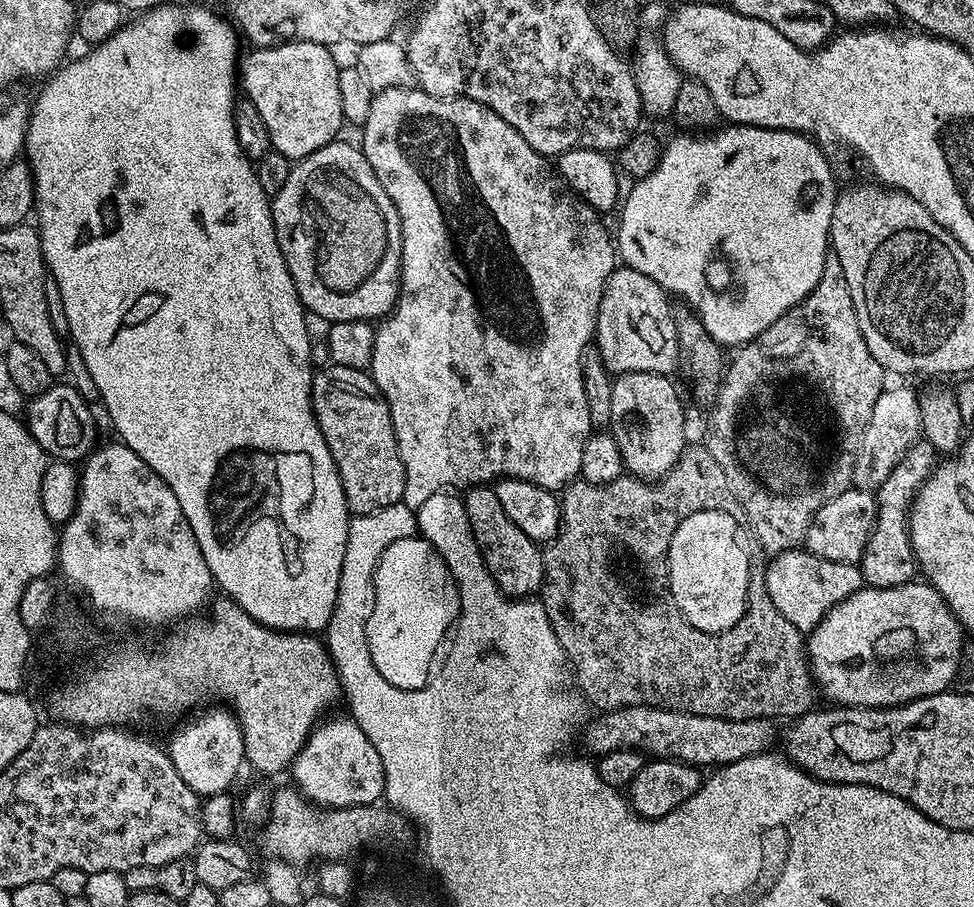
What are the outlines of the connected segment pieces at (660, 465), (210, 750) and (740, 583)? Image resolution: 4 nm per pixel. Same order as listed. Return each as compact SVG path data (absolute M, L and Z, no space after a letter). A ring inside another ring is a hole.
M621 372L613 379L614 394L610 394L610 435L618 442L618 450L624 459L625 469L641 480L658 482L676 465L684 453L684 408L680 396L668 376L653 372Z
M216 708L186 721L166 744L166 751L174 762L174 770L182 774L182 782L201 798L227 793L240 772L240 764L245 763L240 723L231 711L219 712Z
M694 514L679 523L674 537L668 540L668 588L675 605L692 626L706 633L720 633L734 627L747 608L748 590L752 581L750 562L754 555L746 546L746 536L738 524L722 514Z

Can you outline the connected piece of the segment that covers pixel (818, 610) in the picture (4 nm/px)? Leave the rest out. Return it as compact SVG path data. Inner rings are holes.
M807 550L777 552L771 557L772 565L768 573L762 576L768 588L774 606L781 612L799 632L805 634L817 628L824 620L824 615L835 604L841 604L850 594L862 587L859 567L855 564L830 562L826 558L816 556Z

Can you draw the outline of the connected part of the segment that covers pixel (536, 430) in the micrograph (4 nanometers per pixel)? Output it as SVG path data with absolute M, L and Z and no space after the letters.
M412 86L377 91L370 102L370 118L362 125L362 132L364 157L370 162L378 182L382 182L382 190L386 190L390 202L394 202L394 210L398 210L402 234L400 294L396 297L396 307L376 328L370 375L390 410L394 438L404 467L404 507L415 510L436 492L467 490L501 478L525 480L553 490L567 488L580 476L582 450L586 450L588 437L594 432L586 406L586 390L582 390L582 350L593 343L604 284L618 266L618 249L600 221L603 220L601 213L581 200L564 183L559 171L548 165L551 164L549 157L534 150L514 126L494 114L494 110L473 100L431 96Z

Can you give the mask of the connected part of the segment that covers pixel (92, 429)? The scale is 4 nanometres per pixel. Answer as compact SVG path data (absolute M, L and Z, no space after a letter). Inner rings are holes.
M53 383L42 394L31 397L26 404L26 427L28 433L42 446L49 457L57 461L80 462L97 447L96 420L92 417L90 404L84 401L71 383Z

